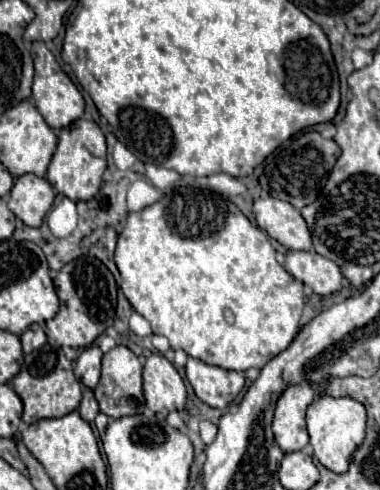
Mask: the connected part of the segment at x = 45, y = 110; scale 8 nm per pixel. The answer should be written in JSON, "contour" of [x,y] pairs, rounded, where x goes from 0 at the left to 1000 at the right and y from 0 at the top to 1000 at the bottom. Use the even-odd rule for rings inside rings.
{"contour":[[[100,88],[89,92],[89,137],[95,137],[95,149],[89,149],[89,173],[84,173],[84,206],[89,206],[95,222],[105,227],[105,235],[137,263],[179,259],[189,247],[200,247],[221,231],[226,210],[221,210],[216,190],[200,182],[200,173],[184,165],[184,157],[153,137],[137,108],[126,108]]]}

